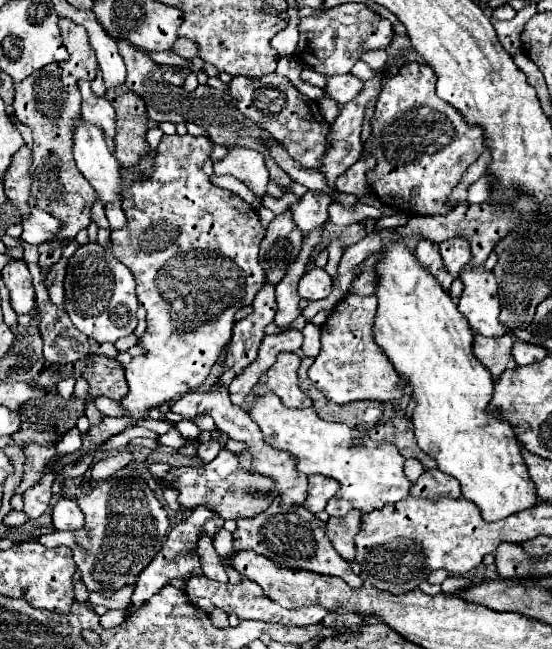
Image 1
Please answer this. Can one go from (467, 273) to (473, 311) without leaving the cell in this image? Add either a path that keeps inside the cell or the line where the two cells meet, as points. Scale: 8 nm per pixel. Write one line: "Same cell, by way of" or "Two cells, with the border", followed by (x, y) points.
Same cell, by way of (473, 292)

